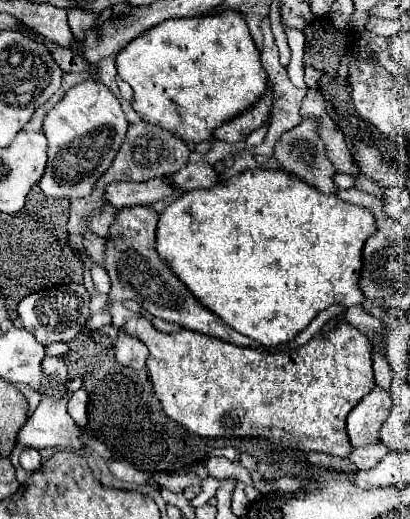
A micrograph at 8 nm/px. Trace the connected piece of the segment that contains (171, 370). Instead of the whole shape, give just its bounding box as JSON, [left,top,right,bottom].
[123,317,375,457]

